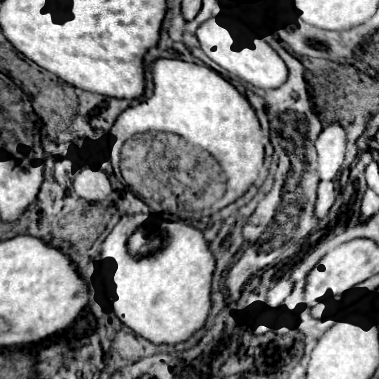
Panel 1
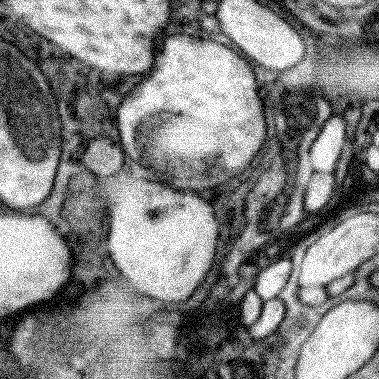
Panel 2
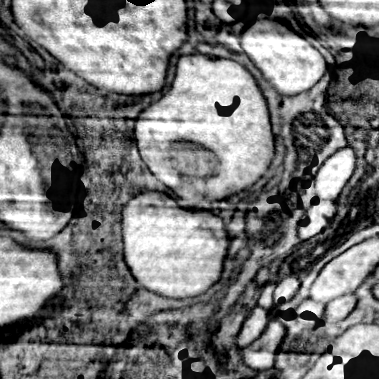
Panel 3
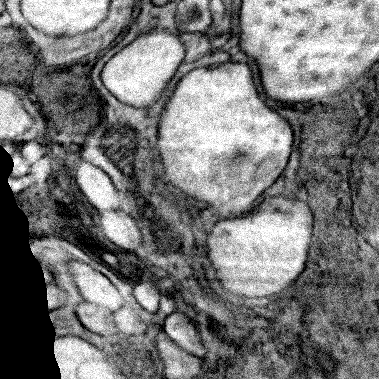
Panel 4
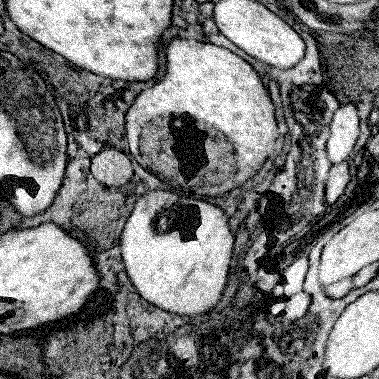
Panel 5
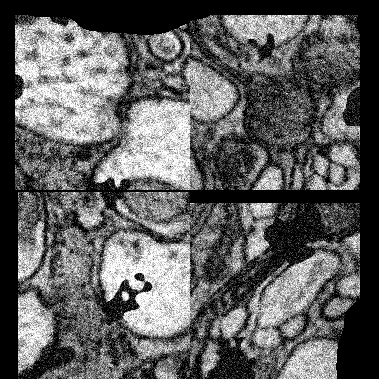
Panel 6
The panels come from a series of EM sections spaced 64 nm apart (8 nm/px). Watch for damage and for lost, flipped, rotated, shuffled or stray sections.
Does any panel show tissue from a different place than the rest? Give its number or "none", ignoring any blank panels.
none

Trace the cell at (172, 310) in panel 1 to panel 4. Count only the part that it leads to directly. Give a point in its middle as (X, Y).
(256, 256)

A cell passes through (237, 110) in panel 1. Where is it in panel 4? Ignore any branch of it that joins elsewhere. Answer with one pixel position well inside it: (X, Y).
(219, 144)

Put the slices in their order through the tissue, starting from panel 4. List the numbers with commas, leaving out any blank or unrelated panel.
4, 3, 6, 2, 5, 1

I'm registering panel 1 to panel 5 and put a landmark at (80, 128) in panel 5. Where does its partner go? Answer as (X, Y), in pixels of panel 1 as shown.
(62, 145)

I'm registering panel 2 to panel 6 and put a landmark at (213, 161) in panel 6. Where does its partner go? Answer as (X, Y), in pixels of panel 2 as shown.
(274, 113)

